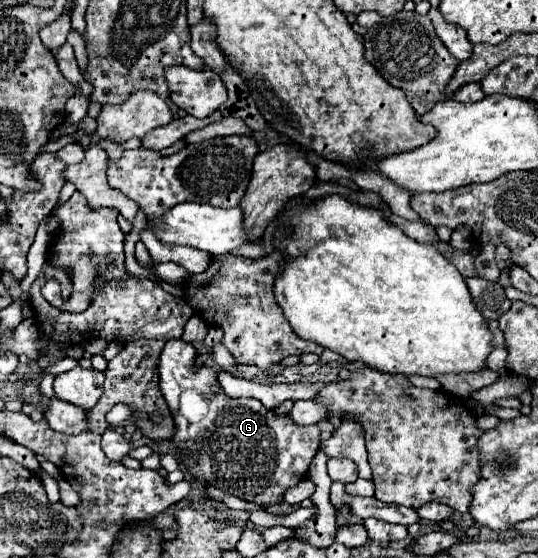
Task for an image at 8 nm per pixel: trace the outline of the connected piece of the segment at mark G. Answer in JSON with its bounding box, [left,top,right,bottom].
[158,338,320,506]

